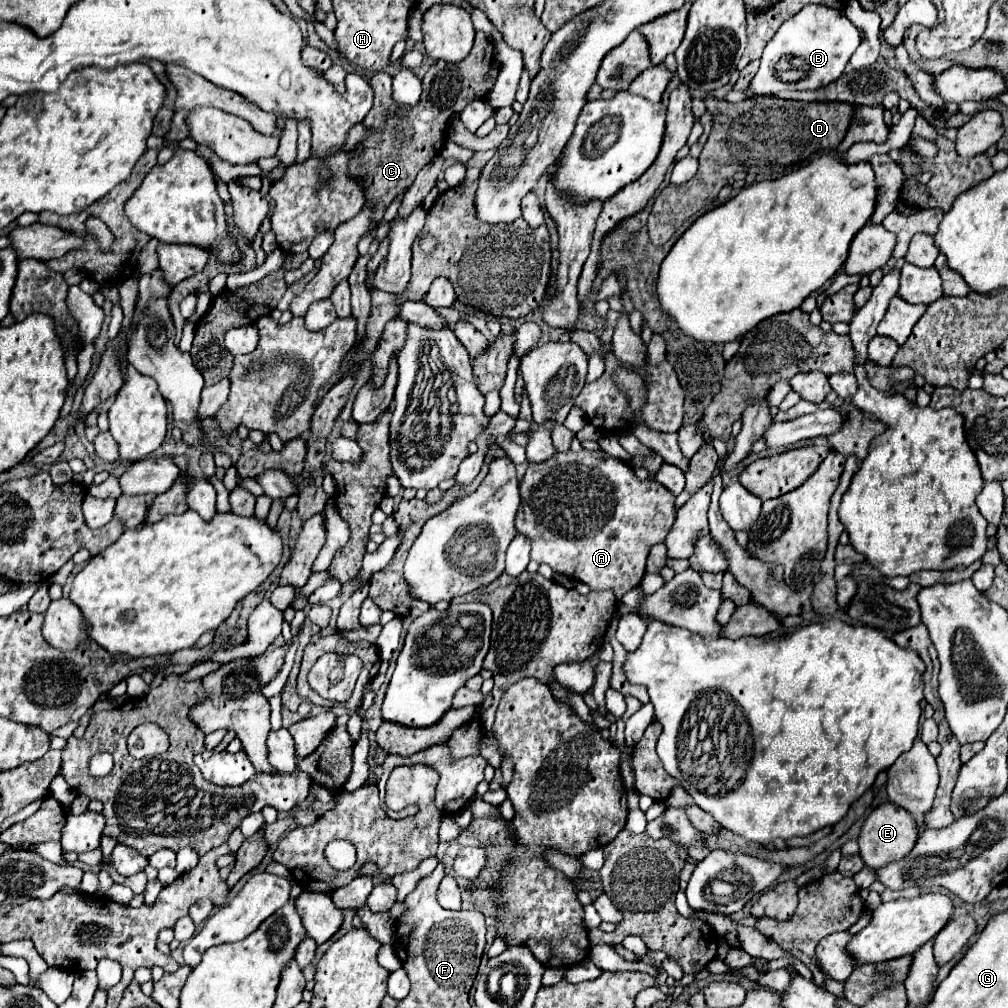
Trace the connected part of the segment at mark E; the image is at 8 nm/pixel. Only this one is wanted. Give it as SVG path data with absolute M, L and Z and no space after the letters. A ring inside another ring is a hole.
M890 802L880 804L878 808L874 808L868 814L868 818L866 818L864 826L862 826L862 832L858 836L860 856L862 856L864 864L868 868L882 868L882 866L886 866L890 862L902 860L918 840L918 826L912 820L914 818L908 812L904 812L904 808L900 808L896 804L890 804Z

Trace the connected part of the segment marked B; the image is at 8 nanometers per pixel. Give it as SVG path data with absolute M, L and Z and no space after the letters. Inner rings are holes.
M810 4L784 22L764 48L760 70L748 90L756 94L776 94L782 90L816 90L834 82L846 68L850 56L860 46L860 34L842 10Z

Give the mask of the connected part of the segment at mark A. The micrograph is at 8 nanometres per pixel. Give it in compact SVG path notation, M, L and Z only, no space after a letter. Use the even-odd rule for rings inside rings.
M566 450L556 452L546 462L528 464L520 490L522 504L516 514L516 530L518 534L530 538L530 558L538 564L548 564L558 574L588 584L590 590L612 590L618 600L640 584L650 548L664 542L676 516L676 498L660 482L638 480L630 464L602 450Z

